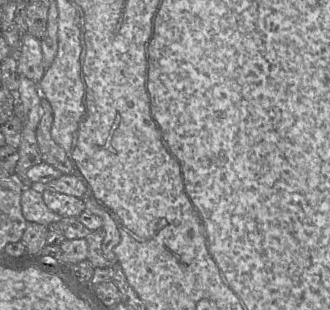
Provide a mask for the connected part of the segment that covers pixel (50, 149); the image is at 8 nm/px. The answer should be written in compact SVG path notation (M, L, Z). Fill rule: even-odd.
M42 98L41 106L42 117L36 129L36 136L43 161L58 169L63 174L73 174L74 168L66 151L51 136L53 124L52 106L44 98Z

